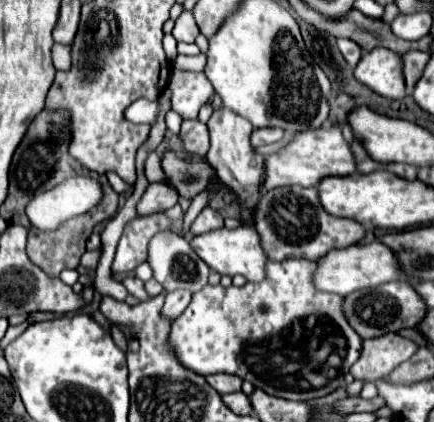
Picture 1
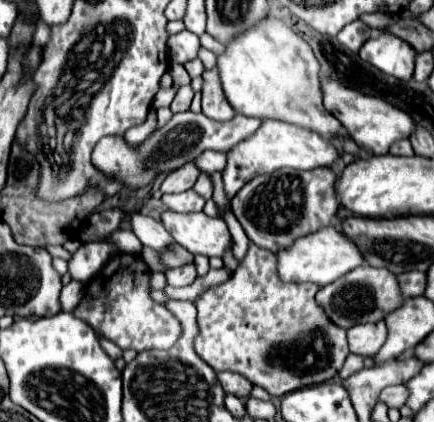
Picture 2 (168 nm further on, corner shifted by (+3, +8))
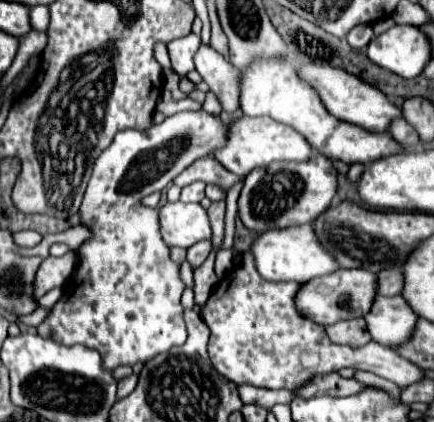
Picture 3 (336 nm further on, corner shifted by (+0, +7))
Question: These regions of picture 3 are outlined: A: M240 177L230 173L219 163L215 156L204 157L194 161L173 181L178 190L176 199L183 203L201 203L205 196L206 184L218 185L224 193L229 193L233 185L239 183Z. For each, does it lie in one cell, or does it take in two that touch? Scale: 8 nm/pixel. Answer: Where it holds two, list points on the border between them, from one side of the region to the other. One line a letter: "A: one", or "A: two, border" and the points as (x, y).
A: two, border (206, 183), (197, 180), (182, 186), (178, 190)

